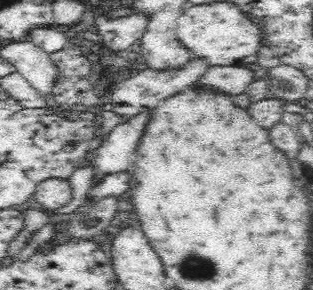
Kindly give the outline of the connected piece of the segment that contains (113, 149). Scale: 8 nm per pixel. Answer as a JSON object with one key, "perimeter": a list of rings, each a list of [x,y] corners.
{"perimeter":[[[147,110],[117,123],[107,134],[102,133],[101,146],[88,149],[84,167],[93,169],[91,185],[96,186],[107,175],[125,171],[129,167],[129,159],[135,153],[139,137],[149,121]]]}

